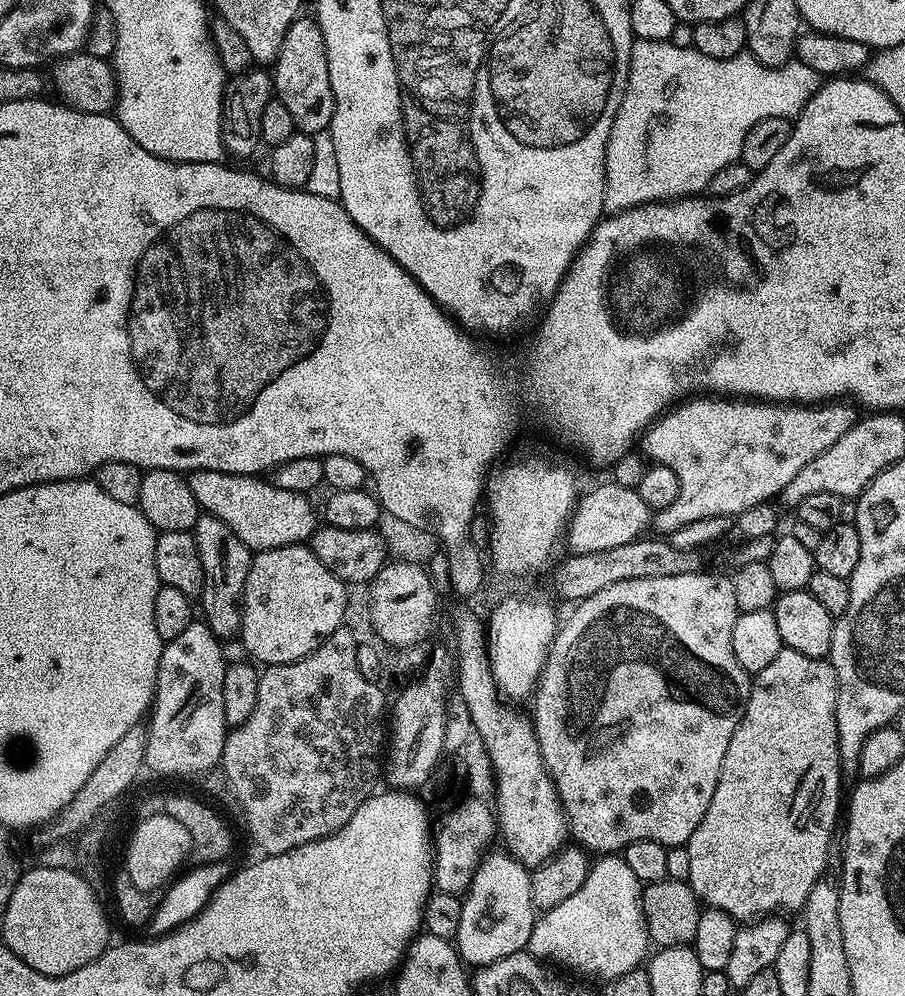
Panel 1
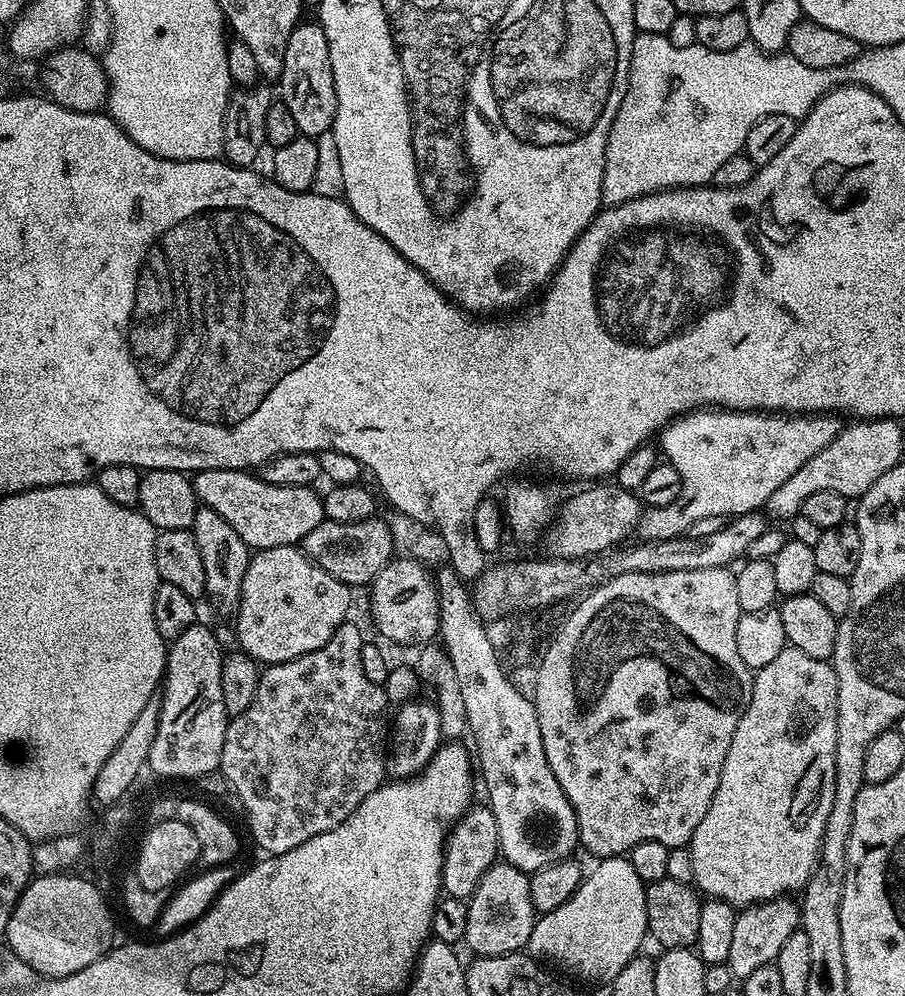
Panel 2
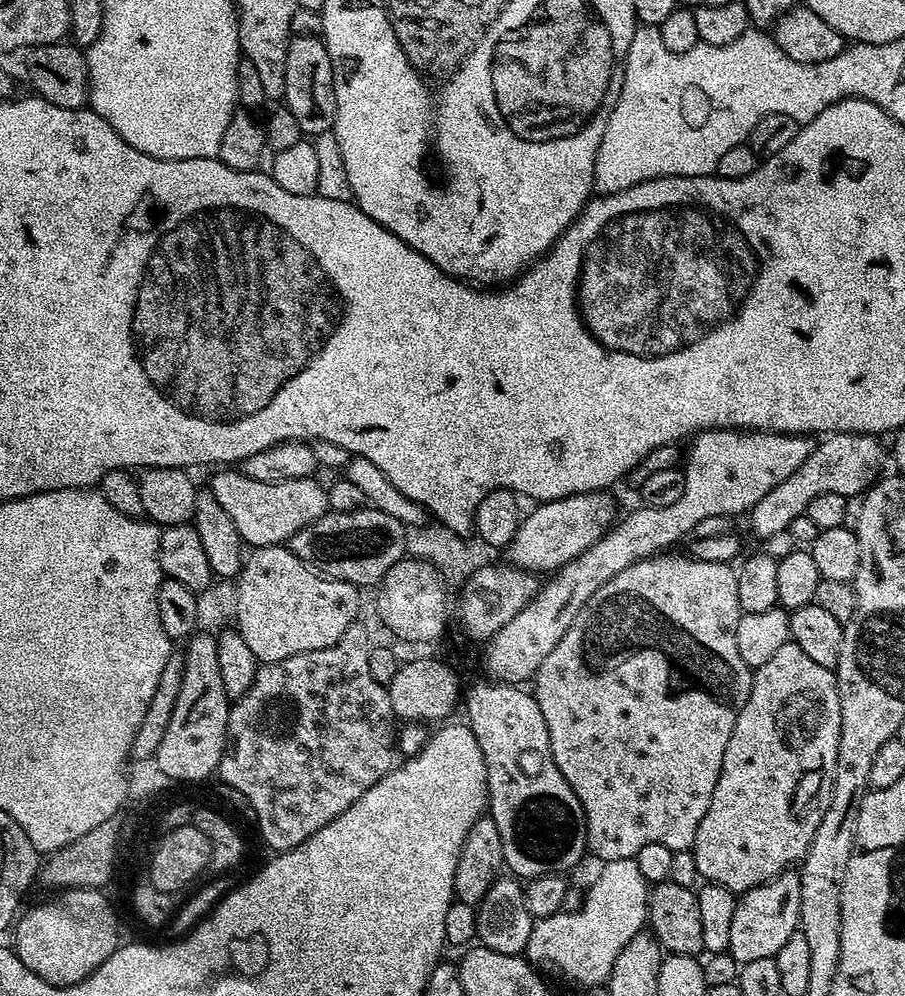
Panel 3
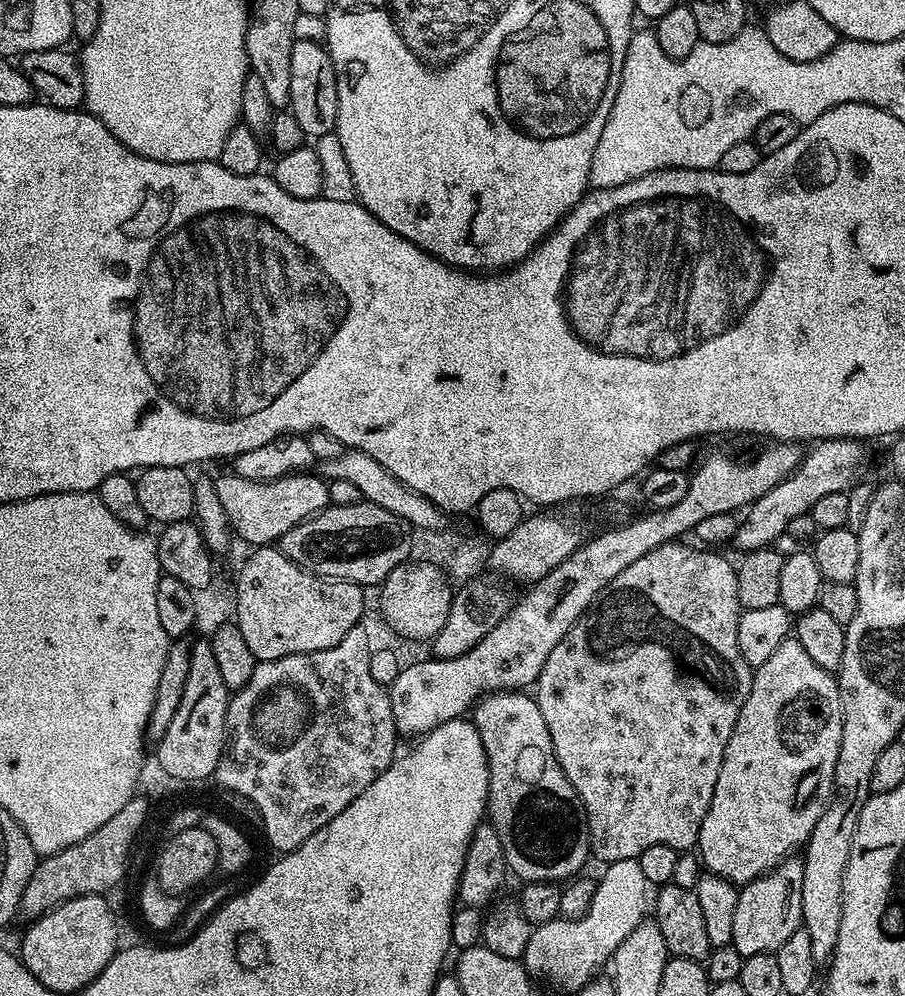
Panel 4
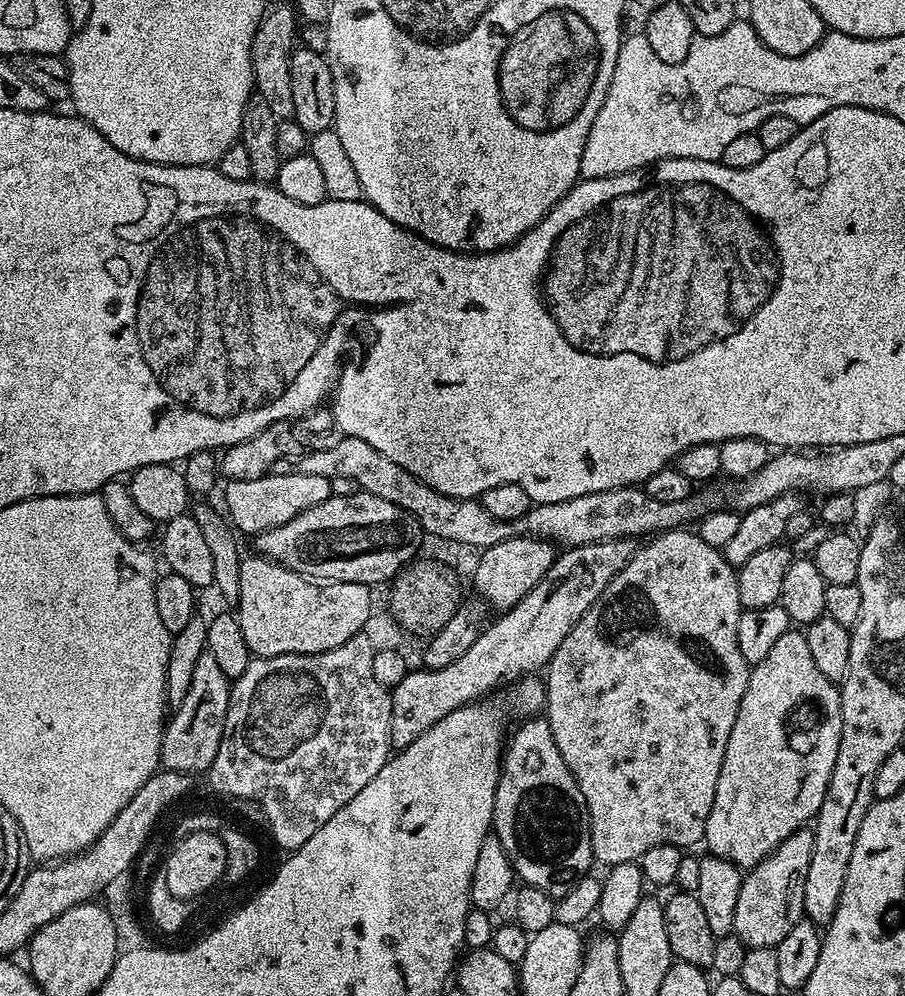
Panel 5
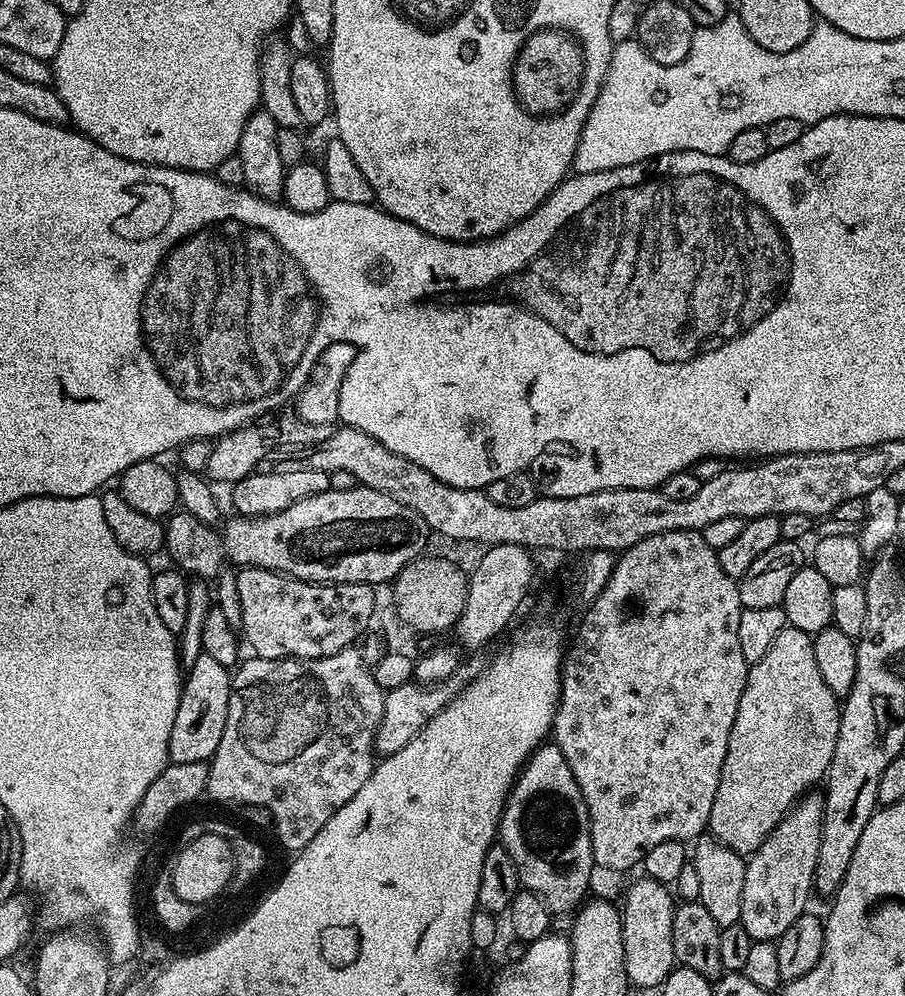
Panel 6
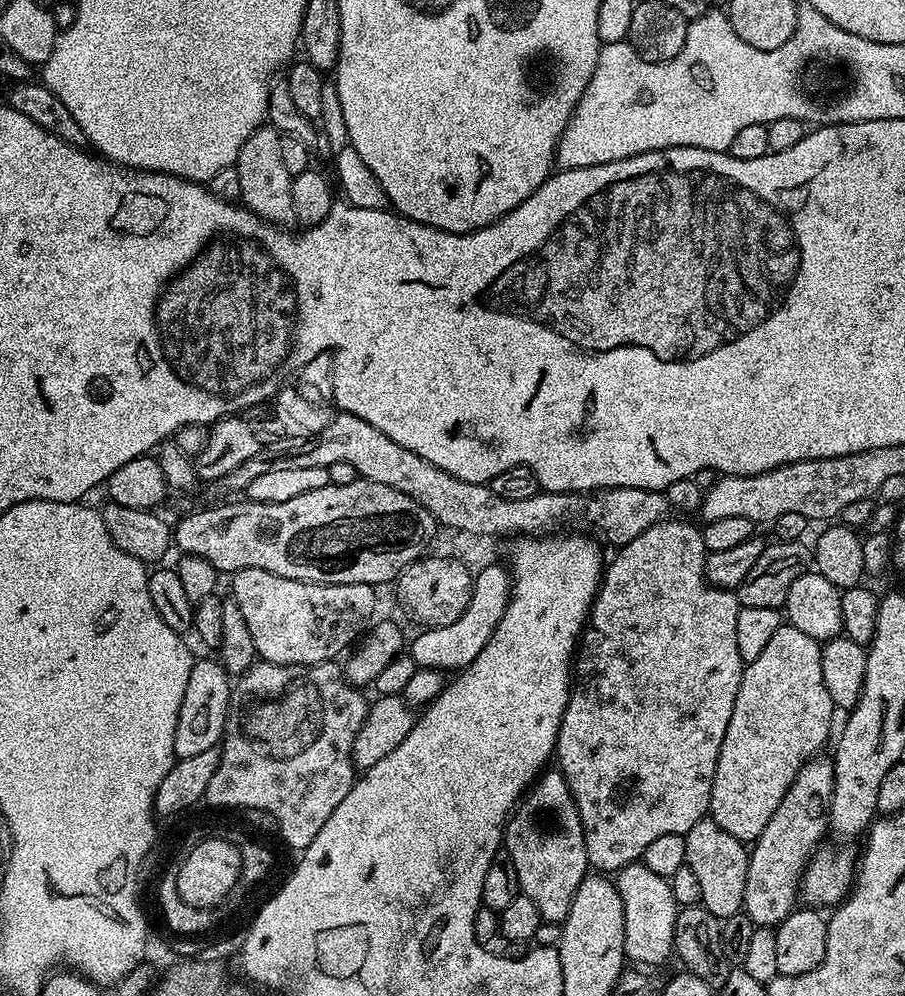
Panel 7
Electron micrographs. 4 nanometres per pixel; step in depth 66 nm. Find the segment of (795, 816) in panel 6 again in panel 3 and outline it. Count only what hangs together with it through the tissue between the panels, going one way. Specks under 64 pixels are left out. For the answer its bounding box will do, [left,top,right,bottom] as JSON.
[727,870,800,965]

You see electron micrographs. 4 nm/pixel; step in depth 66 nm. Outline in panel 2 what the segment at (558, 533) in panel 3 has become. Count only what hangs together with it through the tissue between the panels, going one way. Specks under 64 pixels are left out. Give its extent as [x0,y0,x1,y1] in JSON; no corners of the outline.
[547,482,642,560]

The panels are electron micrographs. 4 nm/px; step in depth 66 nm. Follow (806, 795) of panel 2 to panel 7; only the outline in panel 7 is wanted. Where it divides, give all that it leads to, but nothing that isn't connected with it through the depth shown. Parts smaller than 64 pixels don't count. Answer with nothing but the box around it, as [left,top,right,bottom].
[708,622,834,842]

